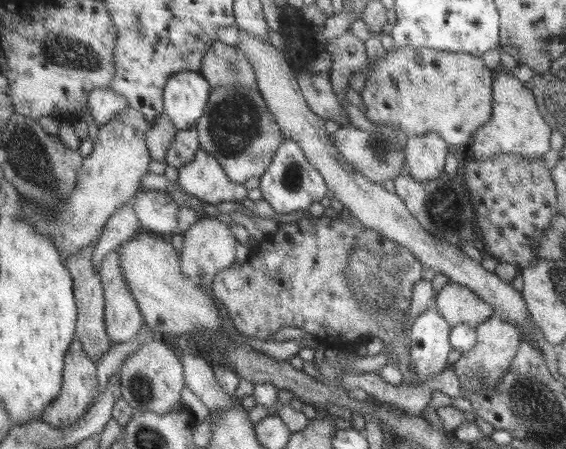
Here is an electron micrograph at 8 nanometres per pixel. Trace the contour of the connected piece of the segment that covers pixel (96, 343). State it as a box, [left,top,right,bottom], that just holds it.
[65,241,111,362]

